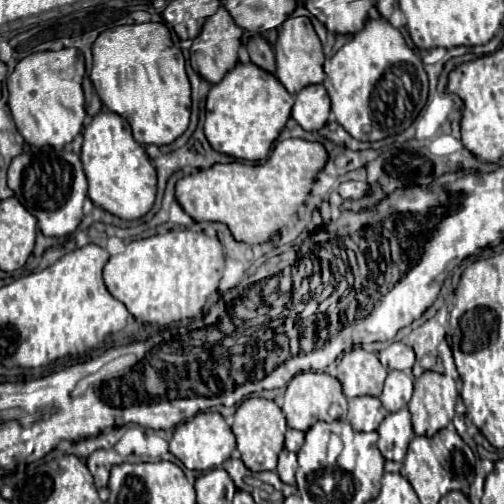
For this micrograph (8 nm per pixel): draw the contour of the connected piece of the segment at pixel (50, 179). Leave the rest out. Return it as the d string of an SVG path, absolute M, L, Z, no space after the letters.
M42 147L42 149L30 149L30 151L18 155L8 167L8 187L14 191L14 197L38 219L38 229L46 237L70 237L84 217L82 205L86 199L88 181L86 181L86 175L82 171L80 157L74 155L72 151L64 149L64 151L56 153L52 149Z

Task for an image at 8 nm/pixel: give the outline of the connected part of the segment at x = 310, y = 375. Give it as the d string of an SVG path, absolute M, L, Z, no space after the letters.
M308 371L296 375L284 393L284 403L282 411L288 419L288 427L298 429L298 431L308 431L312 429L318 421L336 421L336 419L346 419L346 397L342 393L342 387L338 379L330 377L328 373L320 371Z

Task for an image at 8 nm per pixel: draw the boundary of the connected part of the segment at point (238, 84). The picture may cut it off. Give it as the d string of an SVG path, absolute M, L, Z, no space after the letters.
M238 63L232 71L224 75L224 79L216 85L212 85L210 93L206 97L206 121L204 121L204 133L208 143L214 151L224 153L234 159L242 161L262 161L268 157L274 141L278 139L280 131L284 129L286 121L290 119L290 111L294 105L294 97L282 87L282 83L268 71L262 71L254 63Z

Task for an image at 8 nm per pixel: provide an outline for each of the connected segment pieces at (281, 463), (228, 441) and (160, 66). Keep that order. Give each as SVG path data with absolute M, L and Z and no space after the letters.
M282 451L280 453L280 459L278 459L278 475L284 483L288 485L296 485L296 479L294 479L294 473L296 473L296 467L298 467L298 459L296 459L296 453L290 453L290 451Z
M218 411L198 413L194 419L176 425L174 437L170 441L170 453L176 455L184 463L184 467L192 471L208 471L222 465L222 461L226 461L234 449L234 435Z
M164 23L122 25L98 35L92 45L94 67L90 79L104 107L118 113L132 127L140 145L170 145L190 123L190 81L182 51L174 47Z

